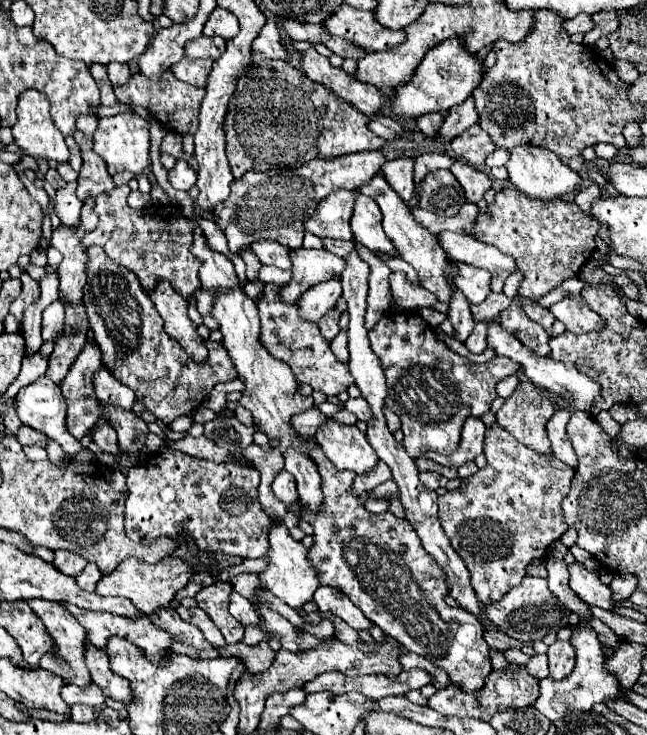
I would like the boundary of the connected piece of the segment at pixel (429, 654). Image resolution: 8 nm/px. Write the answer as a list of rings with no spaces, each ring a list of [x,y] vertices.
[[[320,447],[310,451],[310,457],[314,459],[318,473],[322,475],[322,493],[324,503],[318,515],[310,515],[302,503],[294,503],[290,511],[294,511],[300,519],[308,521],[314,527],[314,543],[308,549],[310,565],[318,571],[318,579],[322,579],[320,585],[330,585],[340,589],[362,613],[376,623],[384,633],[398,639],[408,651],[414,651],[428,661],[432,661],[438,669],[446,671],[450,677],[450,683],[456,687],[462,687],[462,691],[480,691],[486,675],[492,671],[490,661],[490,647],[484,641],[484,627],[478,623],[474,615],[460,607],[446,605],[444,597],[448,595],[446,575],[444,571],[434,563],[434,559],[426,553],[422,547],[422,541],[418,539],[414,527],[392,513],[368,513],[358,497],[352,497],[350,485],[356,475],[350,471],[340,471],[322,455]]]

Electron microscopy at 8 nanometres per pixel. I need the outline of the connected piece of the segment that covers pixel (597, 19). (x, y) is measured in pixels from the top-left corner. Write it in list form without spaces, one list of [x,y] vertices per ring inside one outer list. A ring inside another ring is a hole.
[[[600,11],[598,15],[592,15],[592,19],[594,19],[594,29],[584,35],[584,45],[590,45],[590,47],[594,47],[598,37],[608,35],[618,27],[616,11]]]

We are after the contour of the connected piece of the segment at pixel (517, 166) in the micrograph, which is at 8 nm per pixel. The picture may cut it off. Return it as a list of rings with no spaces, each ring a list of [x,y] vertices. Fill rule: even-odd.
[[[512,147],[508,149],[510,151],[510,161],[506,163],[506,169],[508,169],[508,177],[512,181],[512,185],[534,197],[534,199],[556,199],[556,197],[562,197],[564,193],[570,193],[570,191],[576,191],[578,185],[580,185],[580,177],[578,173],[574,173],[570,167],[566,167],[552,151],[548,151],[546,147]]]

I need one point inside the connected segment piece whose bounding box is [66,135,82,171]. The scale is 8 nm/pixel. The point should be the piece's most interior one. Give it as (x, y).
(75, 161)

